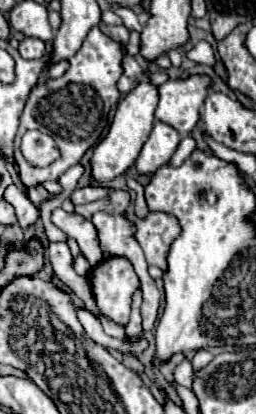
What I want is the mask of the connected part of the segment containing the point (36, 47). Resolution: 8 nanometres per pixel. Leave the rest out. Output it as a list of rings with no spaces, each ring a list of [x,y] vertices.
[[[25,38],[21,44],[19,44],[19,54],[27,60],[33,60],[33,58],[41,58],[45,52],[45,42],[41,42],[39,38]]]

